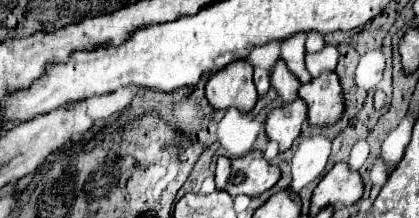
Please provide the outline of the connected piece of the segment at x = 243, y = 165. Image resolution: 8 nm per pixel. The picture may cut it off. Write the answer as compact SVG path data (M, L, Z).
M252 150L242 158L218 158L216 190L226 190L230 196L246 194L258 198L280 180L280 168L266 162L260 150Z

